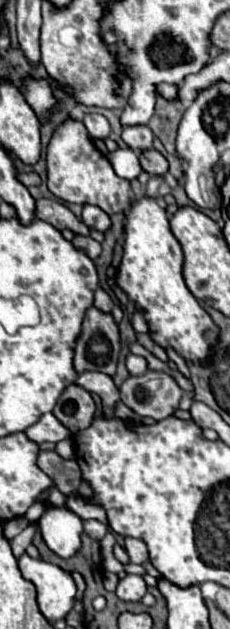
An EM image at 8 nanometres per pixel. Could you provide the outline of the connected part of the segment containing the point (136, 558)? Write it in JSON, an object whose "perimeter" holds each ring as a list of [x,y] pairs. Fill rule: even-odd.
{"perimeter":[[[126,537],[126,545],[124,547],[126,547],[132,563],[144,563],[144,561],[148,561],[148,549],[146,549],[146,543],[142,539]]]}

